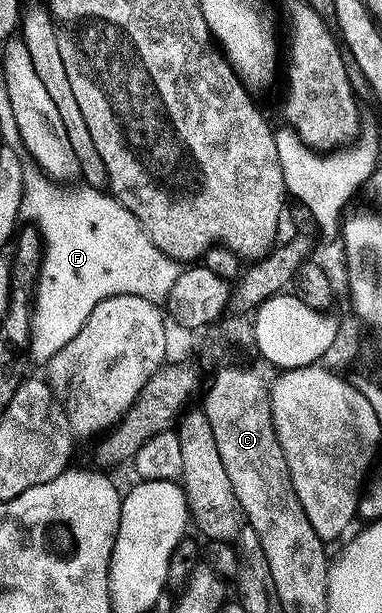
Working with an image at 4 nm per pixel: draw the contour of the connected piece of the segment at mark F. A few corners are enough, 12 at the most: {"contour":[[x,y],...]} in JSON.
{"contour":[[24,162],[43,240],[30,356],[114,295],[162,304],[181,270],[114,195]]}

